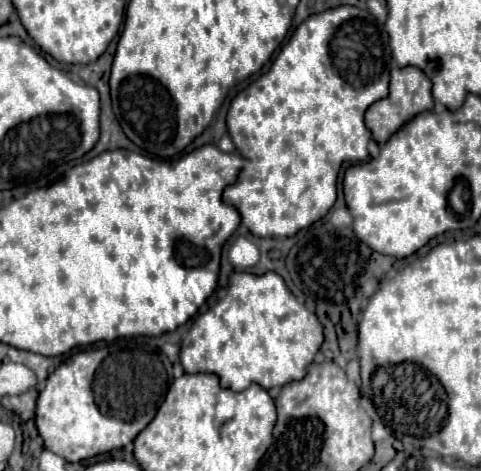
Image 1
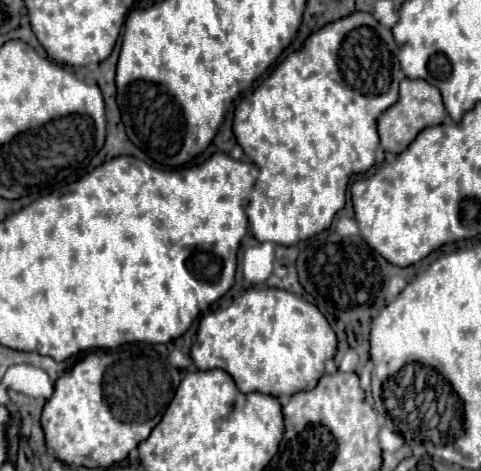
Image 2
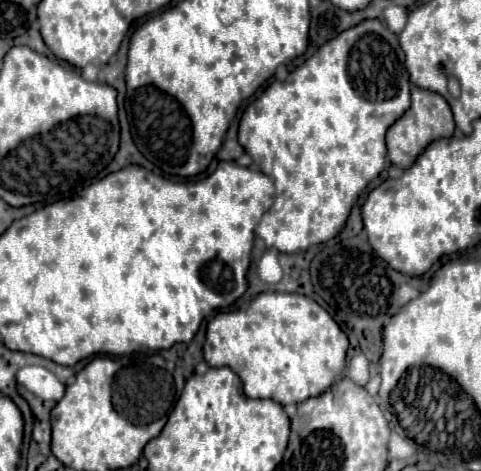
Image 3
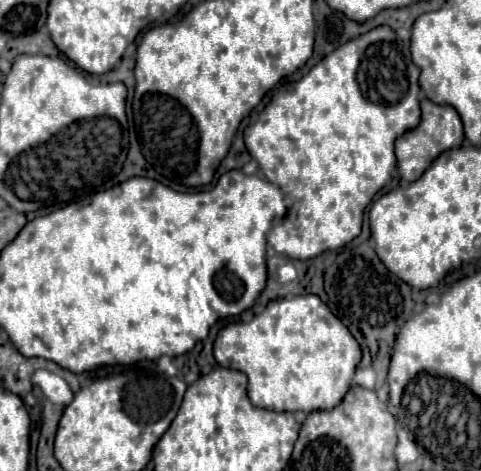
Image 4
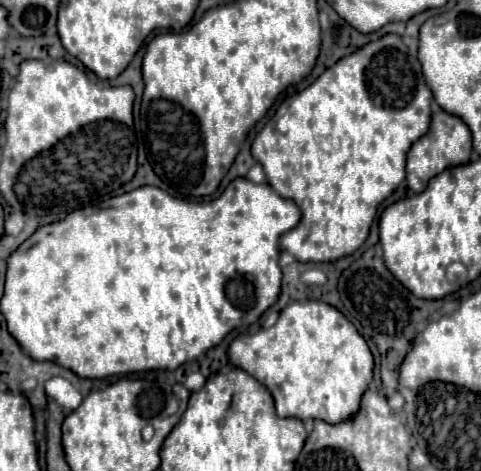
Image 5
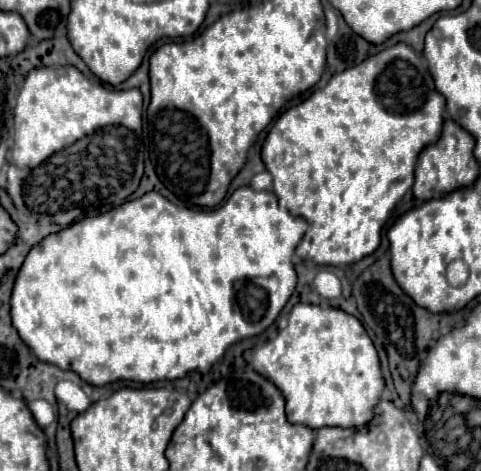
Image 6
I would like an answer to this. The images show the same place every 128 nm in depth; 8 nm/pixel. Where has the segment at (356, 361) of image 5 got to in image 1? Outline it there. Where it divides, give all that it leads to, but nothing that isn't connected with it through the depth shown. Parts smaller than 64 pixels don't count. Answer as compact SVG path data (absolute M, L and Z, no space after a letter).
M240 272L232 276L228 296L218 300L216 306L208 308L194 320L188 336L182 340L180 362L188 374L218 374L222 384L236 392L246 390L250 384L258 384L270 390L274 386L282 388L290 382L302 380L308 374L308 366L314 362L322 344L324 328L320 320L314 312L310 312L302 302L296 300L296 296L286 288L284 280L276 272L268 272L264 276Z

